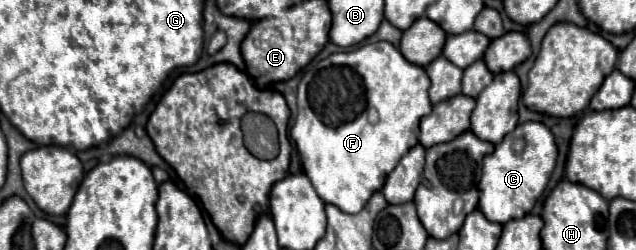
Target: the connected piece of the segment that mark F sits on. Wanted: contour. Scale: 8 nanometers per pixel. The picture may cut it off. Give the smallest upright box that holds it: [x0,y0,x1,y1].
[291,42,433,214]

